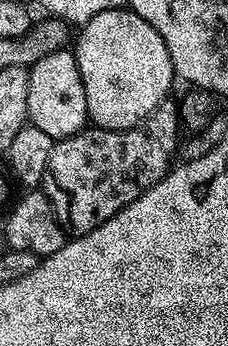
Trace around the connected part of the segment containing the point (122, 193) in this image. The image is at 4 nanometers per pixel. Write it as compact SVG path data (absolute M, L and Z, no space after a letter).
M175 99L163 100L138 126L119 132L109 128L85 127L84 131L55 141L50 150L50 162L46 162L46 174L42 191L50 202L62 230L69 237L90 234L102 222L114 218L130 202L134 202L150 186L154 186L173 167L172 155L177 155L181 143L182 125L180 109Z

